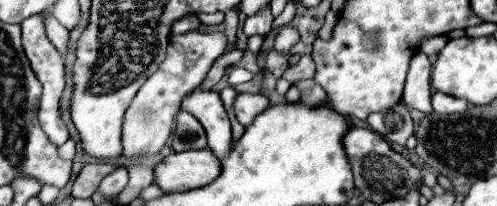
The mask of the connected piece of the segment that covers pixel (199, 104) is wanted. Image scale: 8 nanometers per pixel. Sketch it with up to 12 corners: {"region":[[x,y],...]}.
{"region":[[195,88],[181,110],[207,132],[217,158],[231,150],[231,122],[217,92]]}

